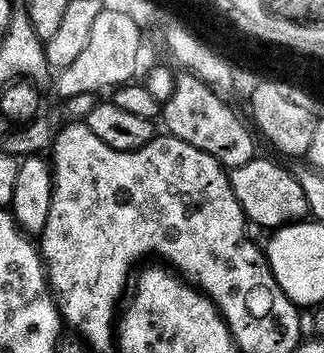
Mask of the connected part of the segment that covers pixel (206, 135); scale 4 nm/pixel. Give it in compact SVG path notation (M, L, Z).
M181 73L176 79L174 92L162 104L162 123L164 122L163 129L167 133L173 134L178 140L186 140L186 144L194 144L194 148L214 156L214 160L231 171L257 157L257 139L249 123L245 119L244 123L224 101L221 95L195 74Z

